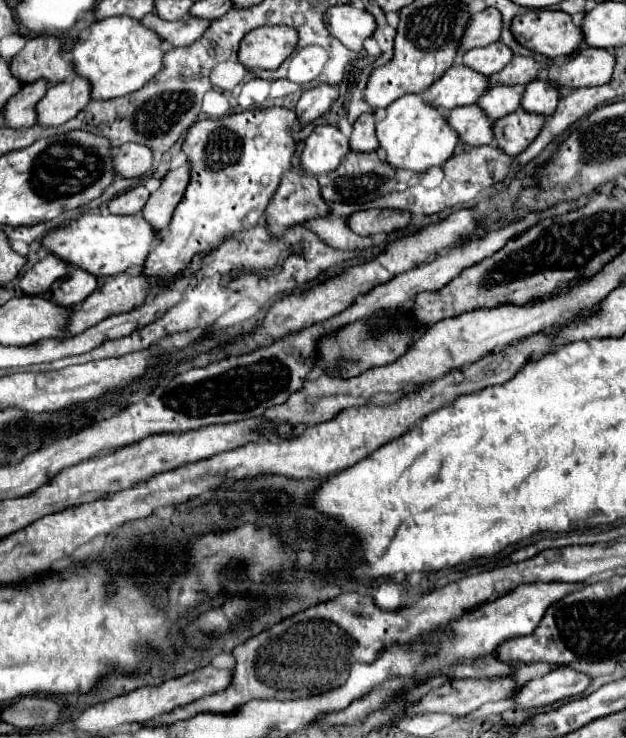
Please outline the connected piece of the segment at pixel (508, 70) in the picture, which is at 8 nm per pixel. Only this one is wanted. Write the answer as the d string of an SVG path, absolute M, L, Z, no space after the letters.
M517 55L517 57L511 59L511 63L503 71L499 71L499 75L491 75L489 85L497 85L497 83L505 83L505 85L521 83L521 85L527 85L529 81L533 81L537 77L539 77L539 67L537 67L535 57L533 55L529 55L529 57Z

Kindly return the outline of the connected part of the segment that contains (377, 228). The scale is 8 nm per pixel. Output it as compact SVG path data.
M365 209L347 217L347 225L357 235L391 233L395 229L407 227L409 221L411 221L409 211L399 211L399 209Z

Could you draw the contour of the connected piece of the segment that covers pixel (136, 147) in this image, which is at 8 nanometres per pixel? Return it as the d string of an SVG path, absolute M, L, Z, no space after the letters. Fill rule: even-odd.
M125 143L113 151L113 163L121 177L139 177L151 169L153 151L141 143Z

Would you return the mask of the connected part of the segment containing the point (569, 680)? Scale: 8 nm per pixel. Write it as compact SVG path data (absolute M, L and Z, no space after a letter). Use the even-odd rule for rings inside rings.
M557 667L539 679L531 679L511 697L517 709L537 709L553 705L555 701L581 695L589 685L589 677L585 673L577 673L575 669Z

